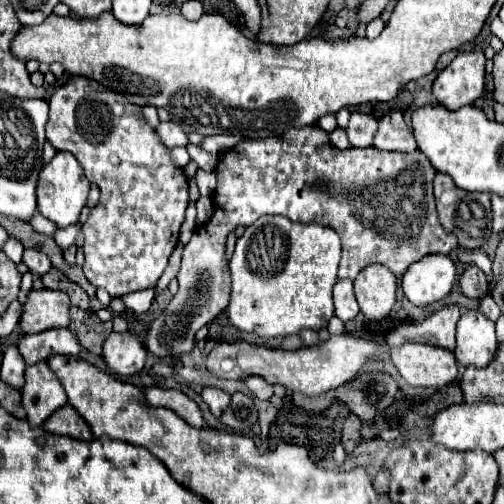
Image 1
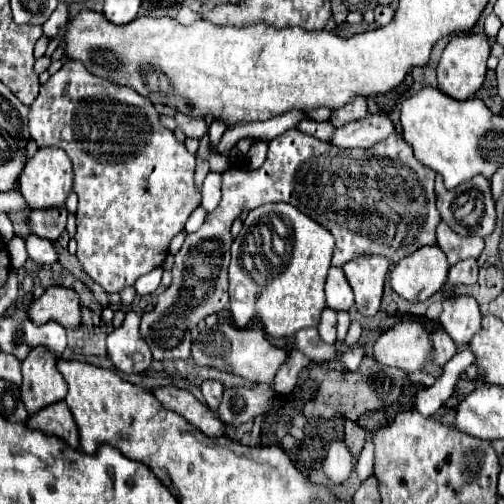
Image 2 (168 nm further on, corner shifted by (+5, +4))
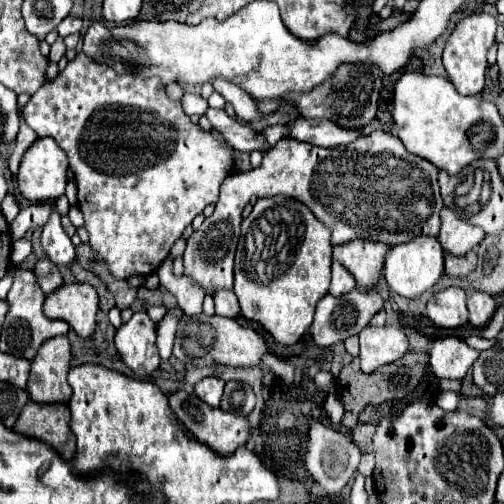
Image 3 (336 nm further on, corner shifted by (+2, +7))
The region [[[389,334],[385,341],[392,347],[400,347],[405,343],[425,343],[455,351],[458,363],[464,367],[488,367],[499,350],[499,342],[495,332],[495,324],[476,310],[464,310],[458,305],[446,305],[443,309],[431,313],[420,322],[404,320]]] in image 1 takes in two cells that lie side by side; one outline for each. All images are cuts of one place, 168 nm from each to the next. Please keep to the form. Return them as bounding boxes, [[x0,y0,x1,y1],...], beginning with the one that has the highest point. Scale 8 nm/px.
[[385,305,464,350],[455,310,499,367]]

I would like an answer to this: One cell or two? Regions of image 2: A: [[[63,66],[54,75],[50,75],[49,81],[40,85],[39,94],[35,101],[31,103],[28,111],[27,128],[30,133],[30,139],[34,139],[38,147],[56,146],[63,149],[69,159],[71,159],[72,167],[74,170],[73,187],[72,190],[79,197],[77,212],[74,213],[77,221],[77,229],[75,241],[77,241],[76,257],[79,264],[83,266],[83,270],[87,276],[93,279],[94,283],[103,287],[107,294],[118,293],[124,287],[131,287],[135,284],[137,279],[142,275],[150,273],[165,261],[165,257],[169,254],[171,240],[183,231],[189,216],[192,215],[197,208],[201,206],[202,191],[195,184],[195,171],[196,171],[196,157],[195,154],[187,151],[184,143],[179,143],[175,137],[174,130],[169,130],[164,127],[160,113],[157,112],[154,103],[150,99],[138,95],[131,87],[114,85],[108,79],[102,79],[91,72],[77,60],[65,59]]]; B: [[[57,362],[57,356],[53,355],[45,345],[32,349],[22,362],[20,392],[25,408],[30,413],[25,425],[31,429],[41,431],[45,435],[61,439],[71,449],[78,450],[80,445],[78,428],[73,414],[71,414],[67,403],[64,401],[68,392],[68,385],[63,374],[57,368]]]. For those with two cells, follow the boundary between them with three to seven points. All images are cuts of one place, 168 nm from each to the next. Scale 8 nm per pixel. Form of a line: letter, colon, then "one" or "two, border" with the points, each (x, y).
A: one
B: two, border (63, 400), (48, 404), (30, 415)

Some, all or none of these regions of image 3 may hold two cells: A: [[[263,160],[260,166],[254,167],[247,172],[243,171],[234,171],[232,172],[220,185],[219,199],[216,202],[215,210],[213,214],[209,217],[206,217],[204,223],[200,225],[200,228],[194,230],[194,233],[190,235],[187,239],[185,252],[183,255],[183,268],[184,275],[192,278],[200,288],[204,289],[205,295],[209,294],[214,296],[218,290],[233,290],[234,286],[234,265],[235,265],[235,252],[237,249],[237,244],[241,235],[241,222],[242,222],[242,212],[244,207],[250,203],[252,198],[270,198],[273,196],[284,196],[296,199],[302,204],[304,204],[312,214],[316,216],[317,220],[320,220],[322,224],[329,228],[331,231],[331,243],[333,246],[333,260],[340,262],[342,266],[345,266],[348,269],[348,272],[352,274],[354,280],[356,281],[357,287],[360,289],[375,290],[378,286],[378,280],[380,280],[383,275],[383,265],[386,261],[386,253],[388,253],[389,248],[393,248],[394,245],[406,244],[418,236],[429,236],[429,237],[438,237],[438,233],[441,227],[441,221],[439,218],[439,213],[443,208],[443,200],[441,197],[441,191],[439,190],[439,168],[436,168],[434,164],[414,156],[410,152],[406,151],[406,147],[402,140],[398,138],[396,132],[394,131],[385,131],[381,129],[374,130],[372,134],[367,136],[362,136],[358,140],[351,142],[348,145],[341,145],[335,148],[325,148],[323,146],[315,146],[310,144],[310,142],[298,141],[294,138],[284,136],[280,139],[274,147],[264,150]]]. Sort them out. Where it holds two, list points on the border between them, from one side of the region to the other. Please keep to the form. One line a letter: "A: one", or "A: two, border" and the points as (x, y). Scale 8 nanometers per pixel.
A: two, border (333, 247), (346, 243), (351, 239), (370, 239), (385, 243), (389, 247)

